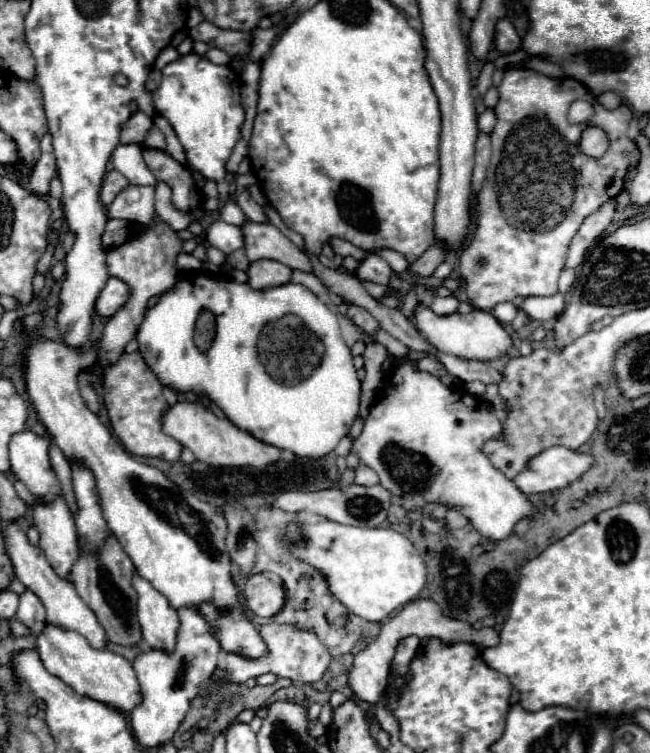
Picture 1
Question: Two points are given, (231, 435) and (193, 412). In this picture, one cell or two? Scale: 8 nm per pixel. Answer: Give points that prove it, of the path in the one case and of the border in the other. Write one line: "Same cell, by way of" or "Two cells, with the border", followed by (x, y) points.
Same cell, by way of (190, 420)

